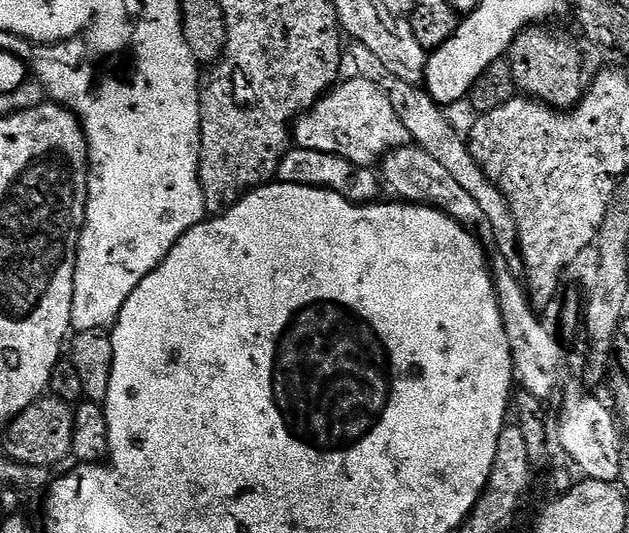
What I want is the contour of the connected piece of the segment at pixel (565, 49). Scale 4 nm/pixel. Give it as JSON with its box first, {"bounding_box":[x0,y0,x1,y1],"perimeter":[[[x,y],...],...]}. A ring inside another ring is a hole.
{"bounding_box":[506,26,586,110],"perimeter":[[[529,26],[519,32],[508,47],[506,60],[511,65],[515,87],[527,99],[538,100],[550,108],[567,110],[575,107],[586,91],[584,72],[580,69],[581,49],[568,40],[559,40],[544,28],[547,27]]]}

